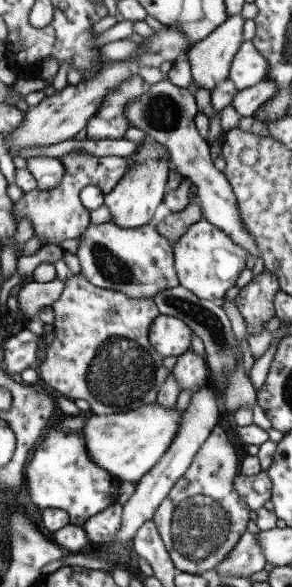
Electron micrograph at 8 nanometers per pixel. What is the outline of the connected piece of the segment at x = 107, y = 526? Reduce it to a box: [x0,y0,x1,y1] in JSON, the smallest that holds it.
[81,503,122,545]

